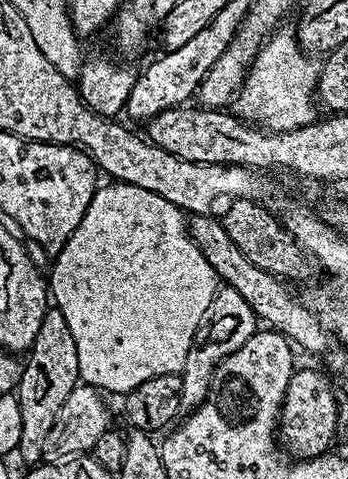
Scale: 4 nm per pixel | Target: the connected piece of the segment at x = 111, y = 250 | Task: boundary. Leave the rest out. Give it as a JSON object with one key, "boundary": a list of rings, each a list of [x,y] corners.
{"boundary":[[[111,182],[109,186],[102,185],[94,192],[92,201],[89,203],[87,214],[82,222],[71,234],[69,243],[59,253],[61,264],[57,264],[47,272],[47,287],[51,293],[52,303],[67,318],[67,326],[71,326],[71,334],[75,338],[75,350],[79,350],[79,374],[84,383],[106,393],[118,392],[124,394],[135,390],[139,382],[147,382],[147,378],[155,378],[159,374],[180,373],[181,367],[187,362],[187,354],[193,345],[195,330],[207,310],[211,306],[213,295],[219,287],[214,272],[209,262],[200,254],[192,256],[189,252],[181,252],[181,248],[189,250],[195,248],[188,229],[188,221],[183,211],[168,202],[165,198],[152,194],[149,190],[140,189],[130,184]]]}

